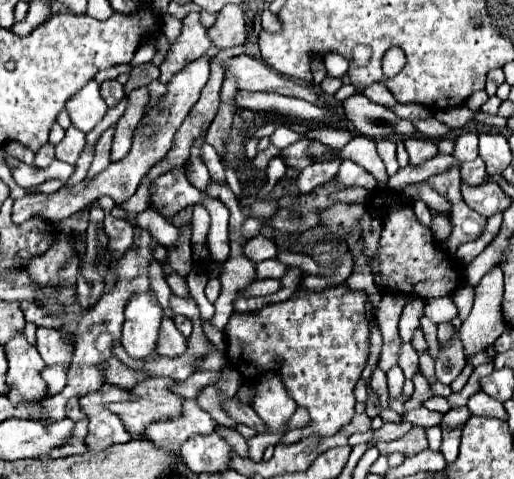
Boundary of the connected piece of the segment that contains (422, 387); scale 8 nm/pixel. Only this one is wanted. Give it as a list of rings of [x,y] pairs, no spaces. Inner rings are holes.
[[[421,370],[415,372],[413,384],[415,384],[415,392],[413,392],[415,396],[413,396],[413,400],[411,400],[411,408],[417,408],[417,406],[421,406],[423,400],[431,398],[431,390],[429,390],[429,382],[427,382],[427,378],[423,376]]]

